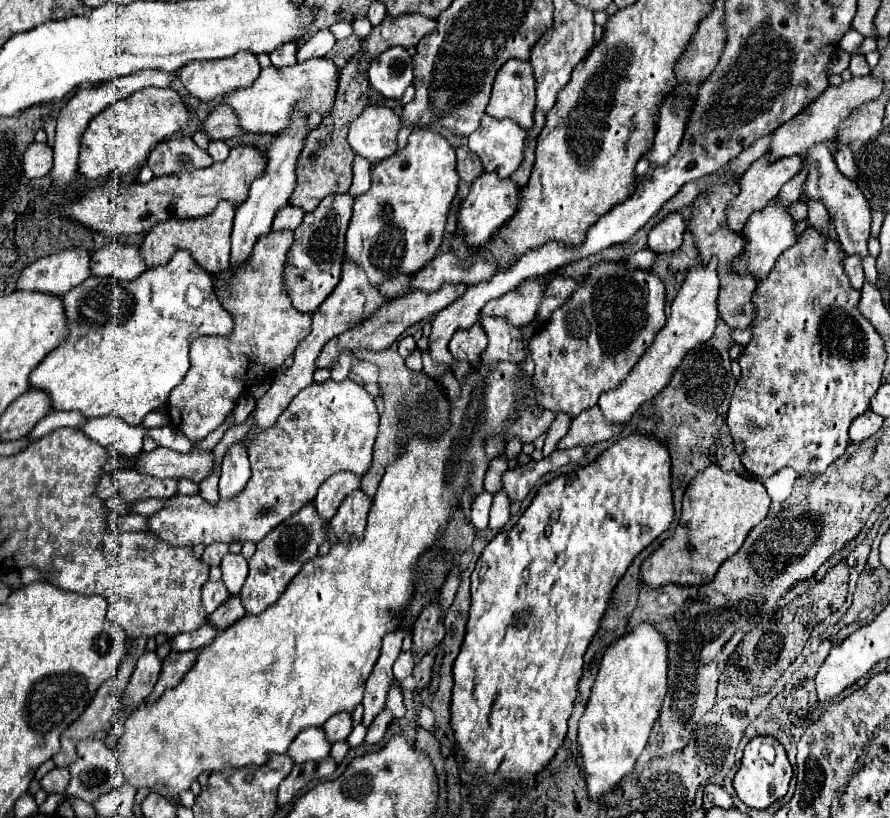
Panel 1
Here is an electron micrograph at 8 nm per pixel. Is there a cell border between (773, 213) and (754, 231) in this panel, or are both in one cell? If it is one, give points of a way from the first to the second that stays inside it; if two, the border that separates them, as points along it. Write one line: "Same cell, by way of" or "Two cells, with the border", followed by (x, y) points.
Same cell, by way of (763, 224)

